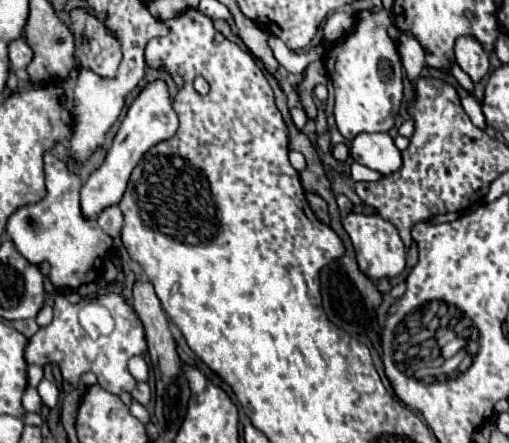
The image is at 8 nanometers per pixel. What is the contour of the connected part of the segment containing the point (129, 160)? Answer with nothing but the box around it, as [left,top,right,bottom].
[81,81,177,219]

